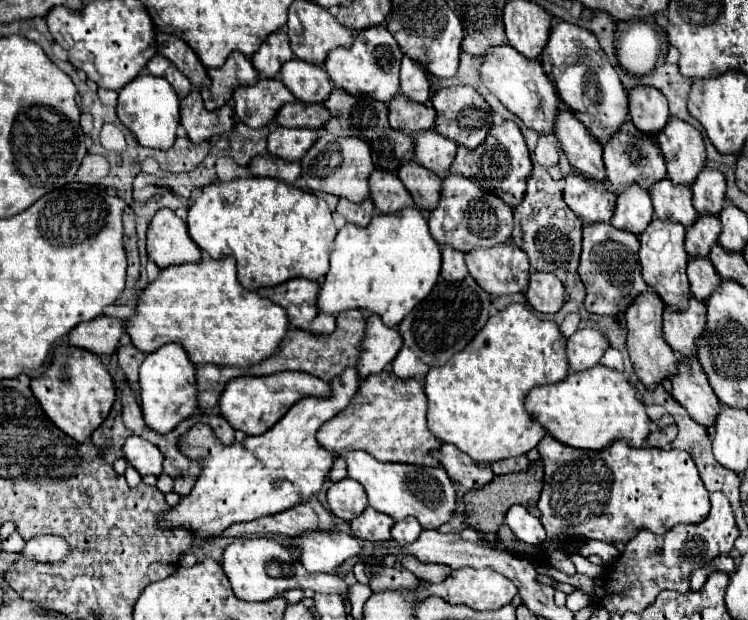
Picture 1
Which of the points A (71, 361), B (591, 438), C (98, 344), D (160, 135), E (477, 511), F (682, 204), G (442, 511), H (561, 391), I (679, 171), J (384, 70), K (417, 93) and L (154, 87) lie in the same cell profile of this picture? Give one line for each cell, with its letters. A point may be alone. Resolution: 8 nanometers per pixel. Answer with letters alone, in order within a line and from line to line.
A
B H
C
D L
E
F
G
I
J
K

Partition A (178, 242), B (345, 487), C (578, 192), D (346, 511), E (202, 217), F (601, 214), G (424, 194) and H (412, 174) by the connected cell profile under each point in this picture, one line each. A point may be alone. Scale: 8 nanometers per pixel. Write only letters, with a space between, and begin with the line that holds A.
A
B D
C F
E
G H

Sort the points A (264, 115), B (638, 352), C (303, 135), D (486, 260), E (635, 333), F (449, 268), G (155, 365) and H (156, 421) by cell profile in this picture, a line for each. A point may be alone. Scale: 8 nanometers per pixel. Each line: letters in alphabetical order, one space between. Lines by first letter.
A
B E
C
D
F
G H

